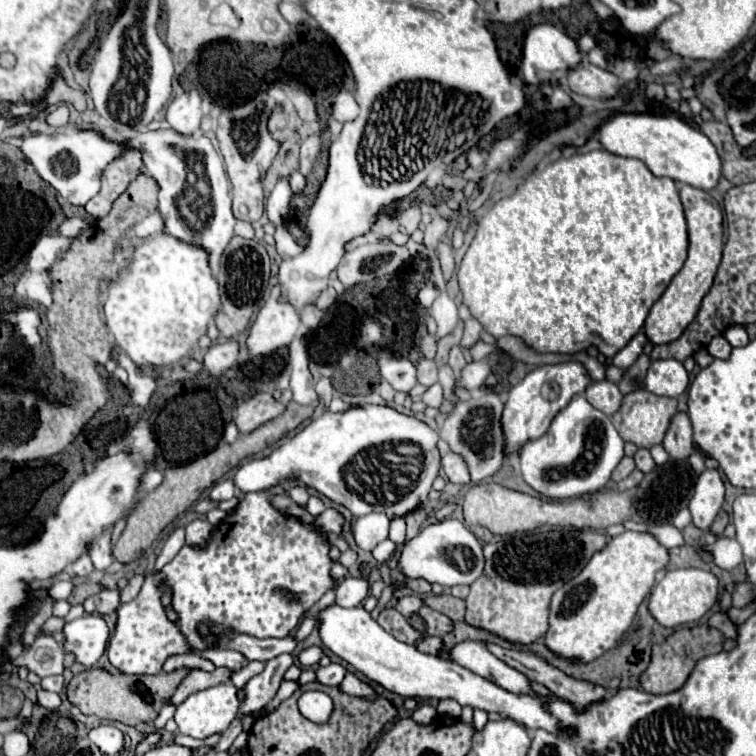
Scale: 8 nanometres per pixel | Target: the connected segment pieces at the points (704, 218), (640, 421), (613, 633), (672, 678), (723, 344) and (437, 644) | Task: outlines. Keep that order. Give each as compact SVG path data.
M686 184L680 188L680 200L684 204L688 236L690 236L688 258L686 258L684 268L672 278L666 292L656 300L656 304L652 306L644 322L644 334L654 346L668 344L680 338L686 326L696 318L702 298L712 288L712 282L714 282L714 276L720 264L720 256L722 256L722 208L720 204L706 190L686 186Z
M638 388L638 390L624 396L624 402L614 416L614 426L616 426L616 430L624 442L632 442L640 448L652 448L652 446L662 444L664 434L668 432L670 420L676 412L678 412L676 410L676 398L662 398L662 396L656 396L648 390Z
M624 532L610 538L608 546L592 556L584 570L566 582L550 604L548 632L544 644L560 658L576 662L594 662L628 632L640 602L652 590L656 574L666 566L668 552L650 534Z
M700 624L700 626L692 626L692 628L680 628L674 634L670 634L664 642L652 646L652 660L648 664L648 668L642 672L640 676L640 684L646 692L650 694L668 694L672 690L678 690L688 674L692 672L692 666L704 658L706 654L716 654L722 650L724 644L724 634L708 624Z
M716 336L716 338L712 338L712 342L706 346L706 350L708 350L708 354L710 354L712 358L726 360L726 358L730 358L732 346L728 344L728 340L726 340L724 336Z
M424 638L424 640L418 644L418 650L420 650L420 652L432 654L432 656L440 656L440 654L442 654L442 648L444 648L444 642L442 642L440 638Z

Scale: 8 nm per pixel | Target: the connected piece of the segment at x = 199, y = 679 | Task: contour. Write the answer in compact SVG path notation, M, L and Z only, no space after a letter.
M216 668L214 672L202 672L202 670L192 670L184 680L182 684L178 686L178 690L174 692L174 696L170 698L170 702L174 706L182 704L190 694L194 692L200 692L200 690L206 690L210 686L218 686L218 684L224 684L228 682L230 678L230 670L228 668Z

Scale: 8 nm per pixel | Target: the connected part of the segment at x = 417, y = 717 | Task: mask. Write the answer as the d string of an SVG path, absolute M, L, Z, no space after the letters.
M424 704L424 706L420 706L420 708L416 708L416 710L414 710L412 718L414 718L414 722L416 722L416 724L430 724L430 722L432 722L432 718L434 718L436 714L438 714L438 712L436 712L436 708L432 708L430 704Z

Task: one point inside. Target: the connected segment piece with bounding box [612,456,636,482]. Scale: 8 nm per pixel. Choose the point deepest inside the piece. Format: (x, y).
(626, 465)

